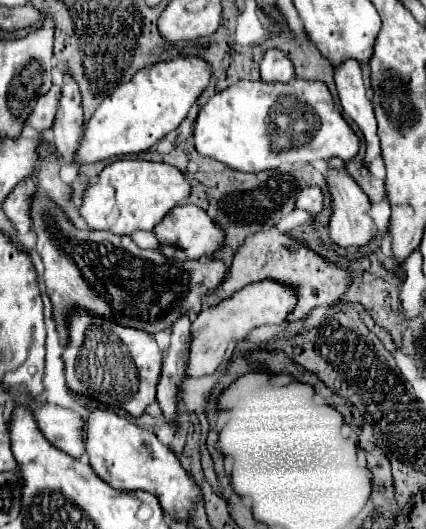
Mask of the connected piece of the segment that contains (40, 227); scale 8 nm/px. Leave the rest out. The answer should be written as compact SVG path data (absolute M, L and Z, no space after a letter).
M38 190L32 198L32 222L38 234L36 252L42 256L46 268L45 285L48 286L48 294L54 304L54 320L60 332L62 346L68 344L68 312L72 312L72 308L84 308L86 312L104 316L120 326L156 334L162 330L172 330L172 324L184 312L188 312L188 316L196 316L204 306L204 296L208 296L208 292L214 292L226 276L226 266L216 258L176 262L158 254L156 250L138 248L130 236L98 230L84 232L76 228L72 222L68 222L64 212L60 212L60 208L52 200L48 200L48 196L42 190Z

